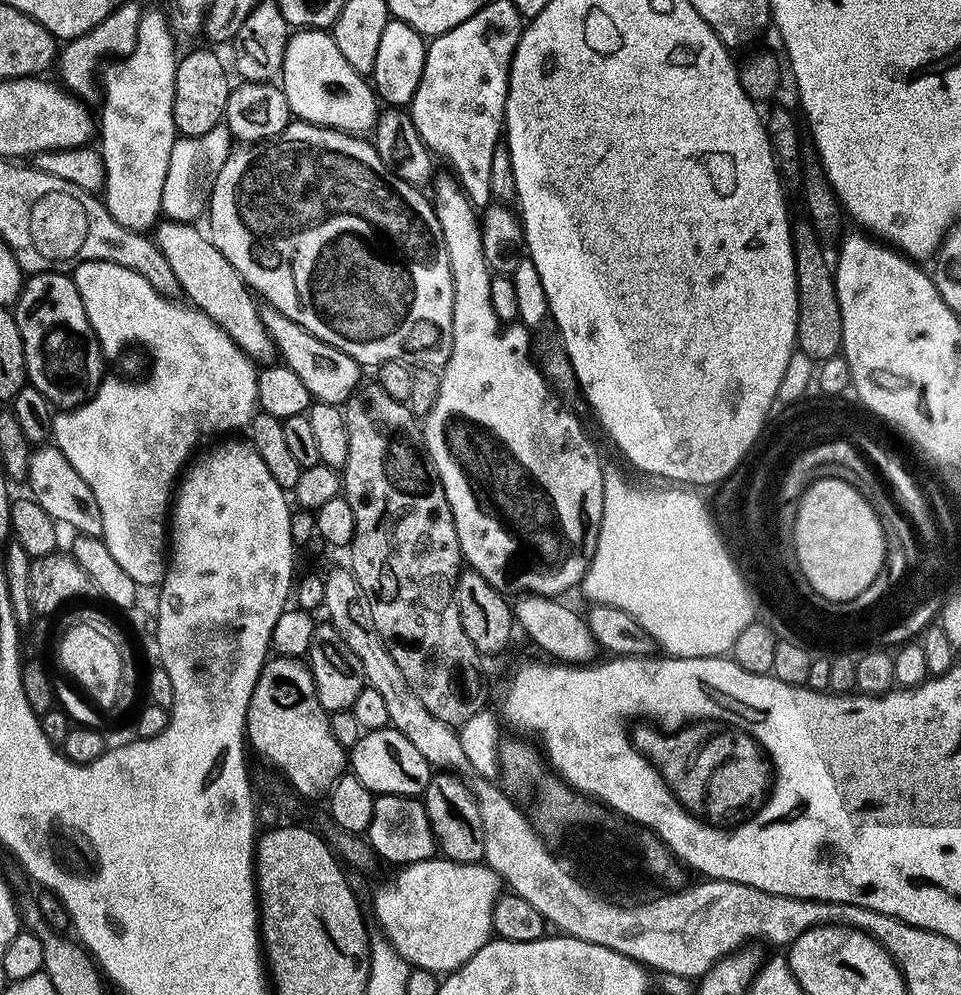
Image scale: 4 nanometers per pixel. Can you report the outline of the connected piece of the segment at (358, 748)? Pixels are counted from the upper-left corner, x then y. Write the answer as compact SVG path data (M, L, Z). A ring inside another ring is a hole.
M394 727L379 728L373 732L364 732L350 749L350 772L357 776L369 792L382 796L423 797L430 778L434 775L431 764L418 754L418 750Z

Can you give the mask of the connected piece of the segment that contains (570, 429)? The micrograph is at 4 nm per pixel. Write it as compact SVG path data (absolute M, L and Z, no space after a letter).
M447 174L448 176L437 175L434 183L430 188L430 196L434 201L434 207L436 210L436 217L438 222L442 226L442 238L446 242L446 254L450 258L450 270L452 271L452 280L454 282L454 314L452 315L452 353L450 358L444 363L440 375L440 385L438 386L438 396L434 401L434 404L430 408L429 412L422 417L422 431L424 433L424 445L428 451L428 457L432 459L432 465L436 468L438 478L442 482L442 486L446 490L446 498L450 502L450 510L452 511L452 517L454 518L454 526L458 530L458 542L460 543L460 554L463 563L467 565L469 569L476 571L490 584L503 594L511 594L510 592L516 592L515 594L532 593L534 595L542 595L548 597L560 598L564 595L563 592L568 592L572 587L579 585L584 579L586 570L590 566L592 561L592 555L596 549L596 535L600 529L600 519L602 518L602 506L604 505L604 468L602 463L600 464L600 456L596 453L596 448L592 445L590 437L584 433L584 428L580 425L580 420L563 404L565 402L558 395L557 391L549 384L549 380L541 372L540 368L534 363L533 353L530 351L530 340L528 344L529 329L520 322L513 322L514 324L508 324L504 328L504 324L500 321L500 316L496 313L496 308L492 305L492 279L494 279L493 273L488 267L486 258L484 257L484 251L482 250L482 234L480 233L481 221L478 219L477 209L472 207L472 203L468 200L468 195L464 193L464 189L460 187L460 183L456 181L455 175Z

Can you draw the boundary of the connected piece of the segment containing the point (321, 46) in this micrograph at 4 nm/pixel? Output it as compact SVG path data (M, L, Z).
M302 28L293 31L286 42L284 65L278 77L284 89L284 97L288 103L289 113L297 121L306 124L321 124L324 128L336 128L339 132L368 134L378 123L378 97L373 85L342 55L338 50L338 42L334 42L331 31L319 28Z

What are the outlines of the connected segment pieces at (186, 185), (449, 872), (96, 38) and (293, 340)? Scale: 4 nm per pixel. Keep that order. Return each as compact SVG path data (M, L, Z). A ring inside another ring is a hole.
M221 122L214 126L207 134L200 137L177 137L170 152L170 162L166 170L166 179L162 187L162 209L161 213L170 220L180 223L191 223L203 215L204 200L200 198L196 188L196 174L198 166L204 161L204 168L209 174L215 174L224 167L228 153L234 147L232 131L228 129L227 123Z
M433 858L403 865L393 880L376 892L372 900L372 912L380 923L383 939L391 944L400 957L413 969L421 968L437 974L451 974L487 944L493 935L492 911L496 899L502 895L500 875L493 868L479 864L455 864L452 860Z
M121 3L119 8L107 16L98 26L94 26L86 34L75 36L73 40L67 41L58 52L58 69L60 68L59 83L63 85L75 97L79 97L84 104L94 105L102 96L98 87L98 69L101 67L100 59L103 56L108 58L125 58L135 48L136 35L138 34L141 5Z
M261 307L260 317L270 334L279 359L287 368L294 370L294 374L298 374L298 378L302 378L306 390L310 390L313 401L322 404L343 405L344 401L350 399L353 392L360 387L362 366L357 360L350 358L342 350L314 338L314 334L310 334L305 328L298 326L298 322L290 322L290 318L283 316L274 307Z

